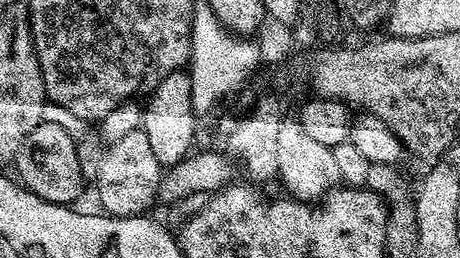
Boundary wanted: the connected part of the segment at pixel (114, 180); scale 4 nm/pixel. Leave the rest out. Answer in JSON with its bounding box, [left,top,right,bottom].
[94,128,165,218]

